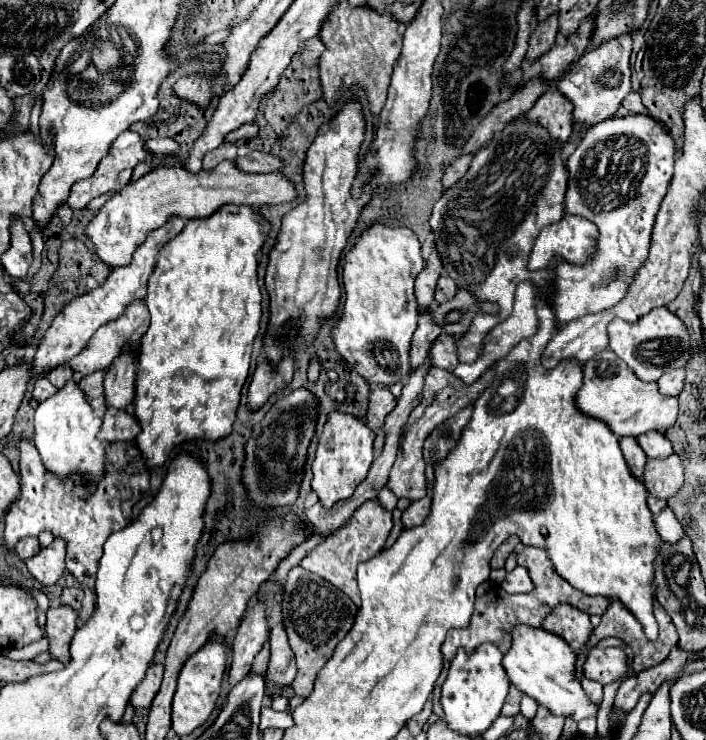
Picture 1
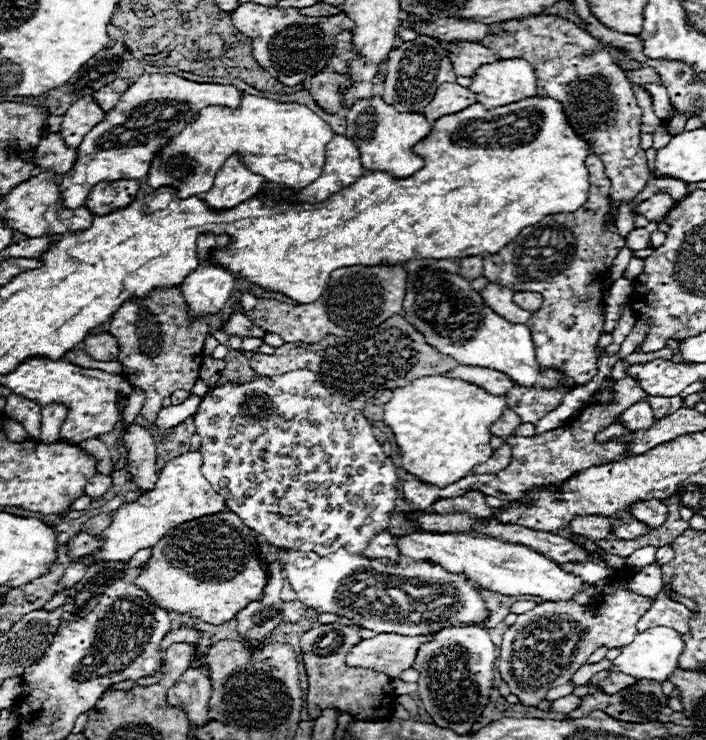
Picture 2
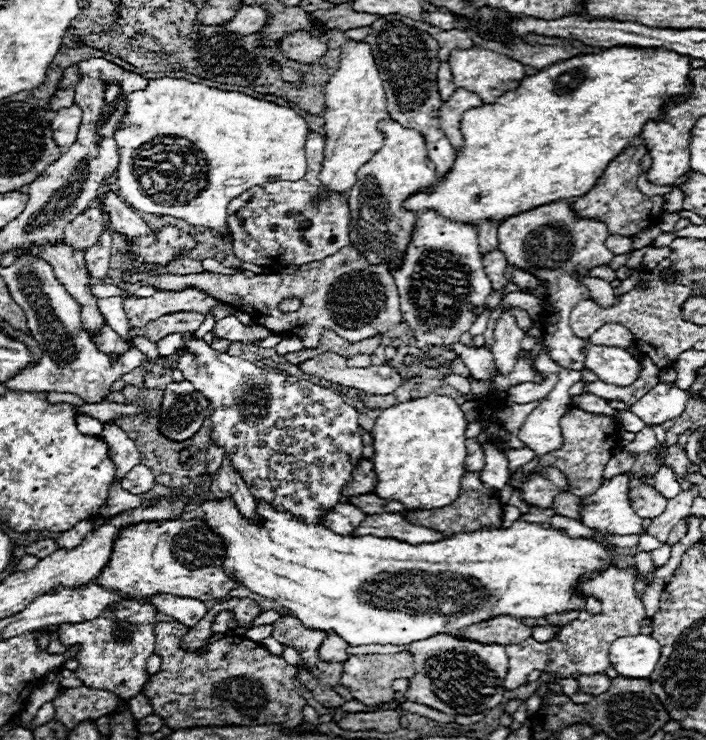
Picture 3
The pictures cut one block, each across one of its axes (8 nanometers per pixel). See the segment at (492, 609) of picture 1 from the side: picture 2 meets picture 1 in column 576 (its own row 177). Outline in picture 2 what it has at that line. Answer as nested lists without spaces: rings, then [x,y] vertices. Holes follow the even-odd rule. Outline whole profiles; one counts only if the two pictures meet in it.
[[[596,154],[586,160],[590,168],[590,194],[588,202],[572,214],[554,214],[540,220],[536,226],[524,228],[504,250],[484,258],[484,276],[490,282],[508,286],[510,290],[530,290],[542,294],[543,302],[538,312],[526,323],[530,332],[536,360],[542,368],[558,368],[564,372],[564,386],[560,388],[532,388],[516,384],[508,392],[508,406],[520,416],[522,422],[536,424],[548,412],[552,412],[562,398],[576,386],[586,384],[596,374],[598,358],[604,350],[596,350],[600,334],[604,330],[604,312],[600,304],[604,300],[602,288],[588,288],[602,276],[608,276],[608,266],[616,258],[618,250],[626,246],[618,234],[616,224],[608,224],[606,216],[612,210],[610,188],[612,182],[604,172],[604,164]],[[560,224],[570,232],[546,232],[546,226]]]

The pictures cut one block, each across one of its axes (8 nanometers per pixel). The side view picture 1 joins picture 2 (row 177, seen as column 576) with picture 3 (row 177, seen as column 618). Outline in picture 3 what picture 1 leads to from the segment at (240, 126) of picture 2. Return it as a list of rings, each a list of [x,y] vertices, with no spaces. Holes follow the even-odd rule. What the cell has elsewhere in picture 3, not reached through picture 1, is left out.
[[[182,78],[148,80],[144,90],[126,98],[126,114],[114,132],[120,152],[116,170],[118,192],[134,210],[148,214],[168,214],[192,226],[208,226],[218,236],[230,232],[226,206],[232,198],[272,180],[298,180],[306,174],[304,142],[308,124],[294,110],[274,102],[256,100],[240,92],[224,92]]]

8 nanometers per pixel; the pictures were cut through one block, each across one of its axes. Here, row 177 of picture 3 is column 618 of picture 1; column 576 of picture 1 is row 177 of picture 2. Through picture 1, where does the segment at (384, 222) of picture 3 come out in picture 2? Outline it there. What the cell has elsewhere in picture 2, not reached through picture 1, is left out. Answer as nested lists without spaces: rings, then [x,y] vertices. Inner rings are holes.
[[[380,96],[356,102],[346,114],[346,136],[356,142],[362,166],[370,172],[388,172],[394,178],[408,178],[424,166],[424,160],[414,154],[414,144],[426,138],[430,130],[432,126],[422,114],[396,112],[396,108],[386,104]]]

